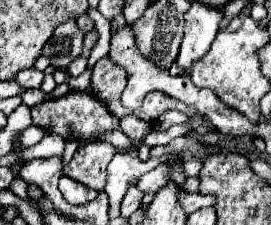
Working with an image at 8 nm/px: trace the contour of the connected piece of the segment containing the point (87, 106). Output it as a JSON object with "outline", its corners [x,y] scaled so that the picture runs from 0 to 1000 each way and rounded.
{"outline":[[[258,404],[207,449],[185,440],[185,449],[162,449],[148,467],[133,467],[118,484],[118,547],[155,564],[162,582],[199,582],[199,591],[229,600],[244,627],[273,618],[288,636],[325,636],[325,627],[347,627],[347,609],[369,582],[428,573],[435,564],[435,520],[421,520],[354,422]]]}

